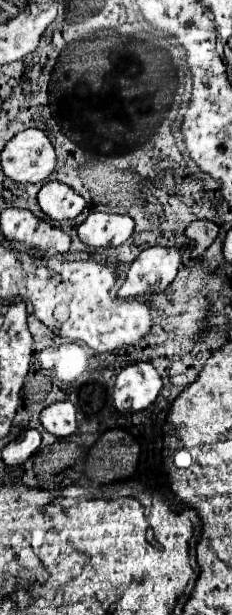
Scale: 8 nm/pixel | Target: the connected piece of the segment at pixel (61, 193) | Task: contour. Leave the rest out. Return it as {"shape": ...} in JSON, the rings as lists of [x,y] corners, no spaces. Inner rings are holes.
{"shape":[[[48,181],[38,193],[38,203],[52,221],[74,219],[86,207],[84,197],[60,181]]]}

